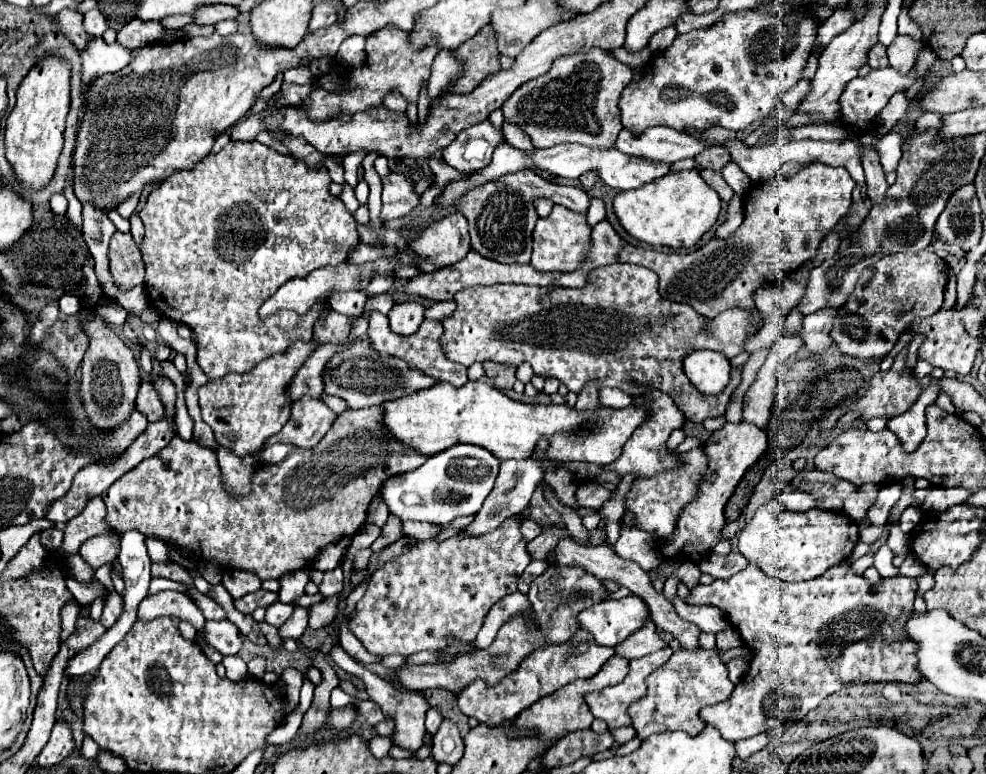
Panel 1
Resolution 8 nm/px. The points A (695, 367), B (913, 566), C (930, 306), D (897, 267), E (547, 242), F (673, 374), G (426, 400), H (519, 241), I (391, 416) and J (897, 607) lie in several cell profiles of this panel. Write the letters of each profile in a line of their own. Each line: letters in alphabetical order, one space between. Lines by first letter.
A
B
C D
E
F
G I
H
J

